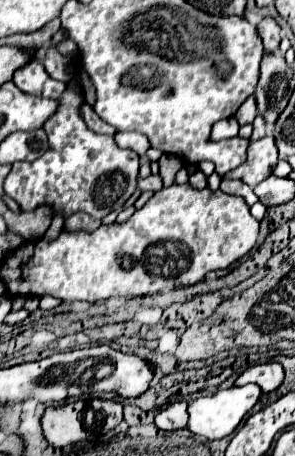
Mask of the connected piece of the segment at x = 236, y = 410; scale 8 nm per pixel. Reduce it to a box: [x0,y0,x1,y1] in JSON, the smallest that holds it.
[188,385,262,439]

